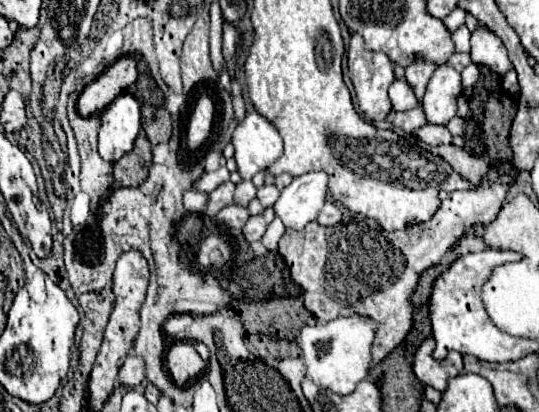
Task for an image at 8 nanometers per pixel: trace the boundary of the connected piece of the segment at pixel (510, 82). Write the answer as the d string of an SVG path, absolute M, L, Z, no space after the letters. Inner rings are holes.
M509 69L509 71L507 71L507 75L503 77L503 87L505 87L511 95L517 95L519 83L517 83L517 73L515 73L515 69Z

